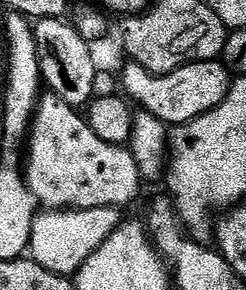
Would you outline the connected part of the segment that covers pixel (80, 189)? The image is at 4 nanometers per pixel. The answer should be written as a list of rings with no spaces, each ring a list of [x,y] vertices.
[[[51,94],[41,99],[26,140],[26,179],[37,205],[48,210],[119,210],[139,198],[142,185],[140,162],[133,149],[102,142],[77,109]]]

